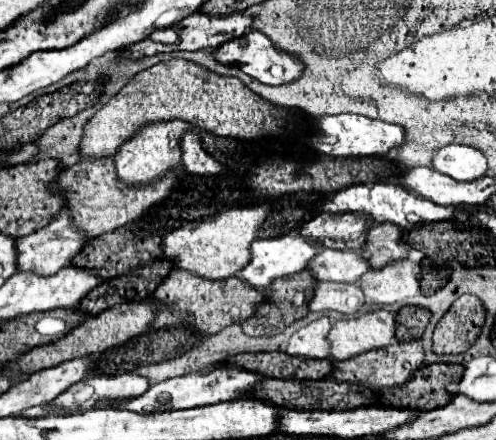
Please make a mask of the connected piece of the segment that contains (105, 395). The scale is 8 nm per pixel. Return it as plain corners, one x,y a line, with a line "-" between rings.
123,373
115,377
89,375
79,383
71,385
67,391
63,391
63,395
59,395
47,407
69,407
67,413
83,413
95,409
95,403
133,399
143,395
147,389
147,379
135,373

